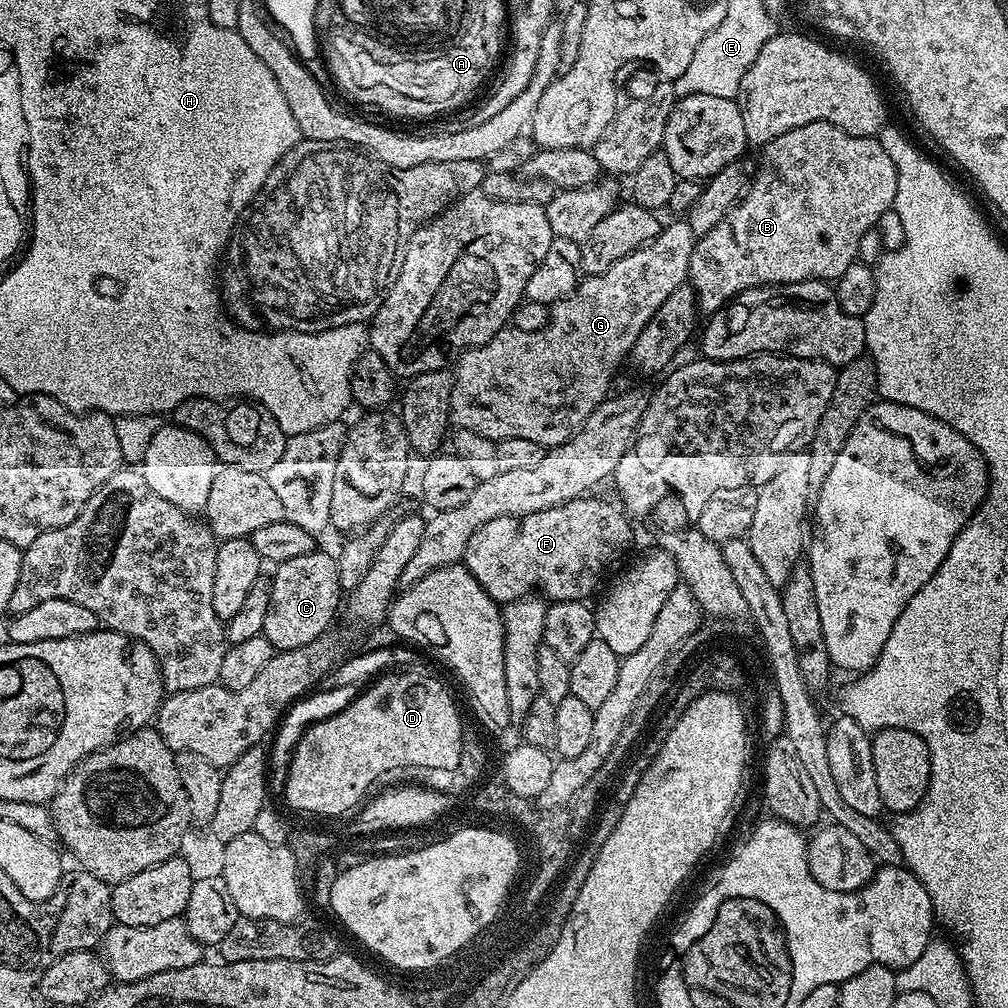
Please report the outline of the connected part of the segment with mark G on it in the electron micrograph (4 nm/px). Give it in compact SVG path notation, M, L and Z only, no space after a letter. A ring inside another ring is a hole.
M676 218L673 224L665 223L658 235L649 244L644 244L638 250L626 254L626 258L618 258L618 262L614 262L614 266L610 266L602 274L585 275L569 296L551 305L548 322L540 331L527 332L526 330L518 330L514 326L505 326L497 336L490 338L490 342L479 344L477 348L469 348L467 352L460 353L454 364L454 375L452 378L451 423L456 428L465 428L474 434L484 436L488 440L526 438L529 442L538 442L545 450L557 448L558 445L566 443L583 426L586 418L590 418L592 411L603 400L608 399L610 395L608 387L612 384L612 375L615 374L616 367L623 360L625 363L626 357L632 351L634 342L638 342L638 334L642 334L642 326L646 326L646 322L650 322L650 318L654 318L654 314L658 314L658 306L662 306L662 302L666 302L666 298L670 298L670 293L678 290L678 286L686 283L688 271L690 270L690 258L694 254L694 246L697 239L698 237L694 234L694 230L690 230L687 219Z

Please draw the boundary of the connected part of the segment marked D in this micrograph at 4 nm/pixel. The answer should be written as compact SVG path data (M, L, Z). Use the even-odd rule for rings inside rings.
M392 670L373 679L344 710L306 729L293 752L282 793L283 799L288 799L290 809L297 813L301 808L338 812L348 808L348 805L360 804L369 795L367 787L373 777L393 765L425 764L448 768L449 765L457 764L459 741L464 737L460 728L462 712L456 709L456 704L442 681L412 671L414 670Z

